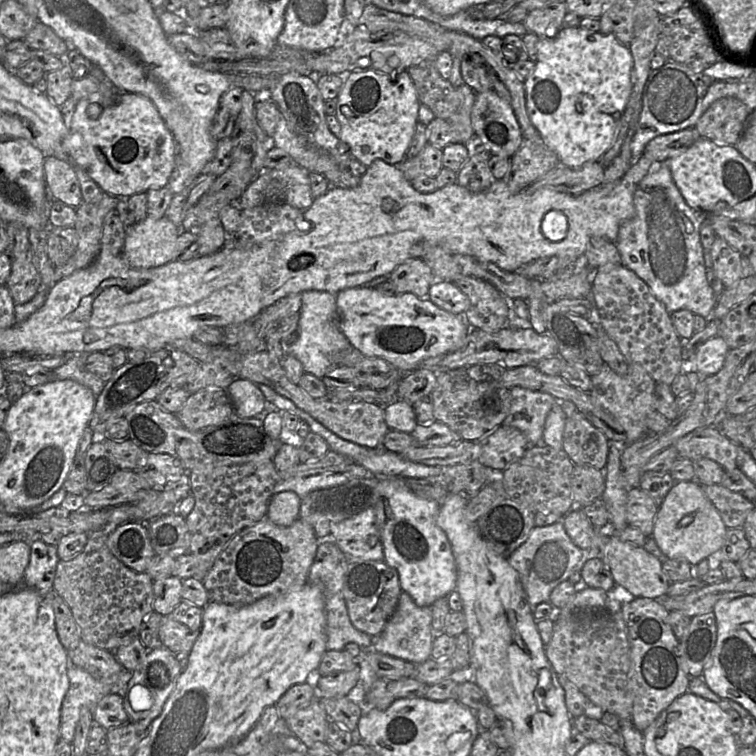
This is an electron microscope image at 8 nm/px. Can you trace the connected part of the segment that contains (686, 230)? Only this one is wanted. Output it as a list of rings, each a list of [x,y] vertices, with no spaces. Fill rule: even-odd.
[[[669,160],[653,161],[634,194],[635,214],[621,224],[616,246],[622,264],[650,287],[669,313],[688,309],[709,318],[716,305],[708,282],[700,227],[706,216],[691,208],[676,186]]]

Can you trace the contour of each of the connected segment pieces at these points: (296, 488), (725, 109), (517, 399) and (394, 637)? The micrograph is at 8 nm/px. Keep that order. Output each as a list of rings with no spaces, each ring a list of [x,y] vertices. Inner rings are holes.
[[[322,473],[306,477],[281,479],[274,487],[273,493],[293,491],[302,499],[310,492],[340,486],[348,483],[352,477],[345,473]]]
[[[735,97],[713,102],[695,124],[701,137],[722,145],[735,145],[746,128],[751,110]]]
[[[520,386],[510,389],[510,409],[502,425],[520,430],[531,445],[542,444],[545,419],[557,402],[549,393]]]
[[[402,591],[398,606],[381,633],[372,637],[373,649],[404,661],[420,664],[431,658],[433,637],[431,606],[420,607]]]

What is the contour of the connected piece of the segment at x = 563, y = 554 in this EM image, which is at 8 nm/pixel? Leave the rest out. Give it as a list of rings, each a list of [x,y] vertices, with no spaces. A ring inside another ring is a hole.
[[[561,520],[551,525],[535,526],[528,539],[507,559],[518,572],[528,602],[533,609],[542,602],[549,602],[552,590],[567,580],[574,569],[582,569],[587,561],[587,553],[572,542]]]

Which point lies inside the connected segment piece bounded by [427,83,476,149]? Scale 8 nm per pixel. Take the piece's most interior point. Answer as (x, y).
(458, 128)

